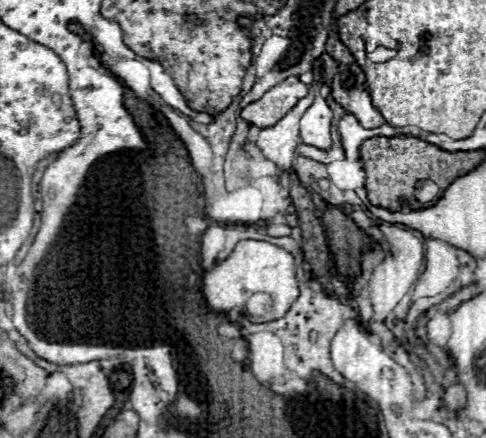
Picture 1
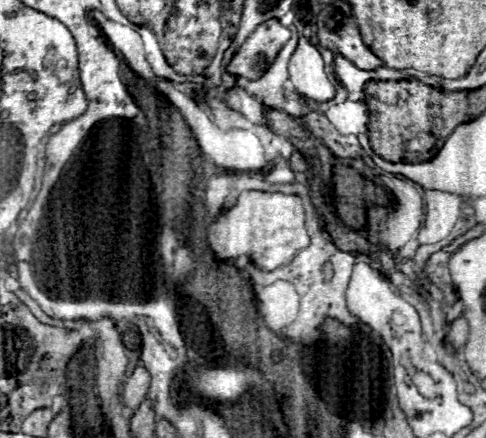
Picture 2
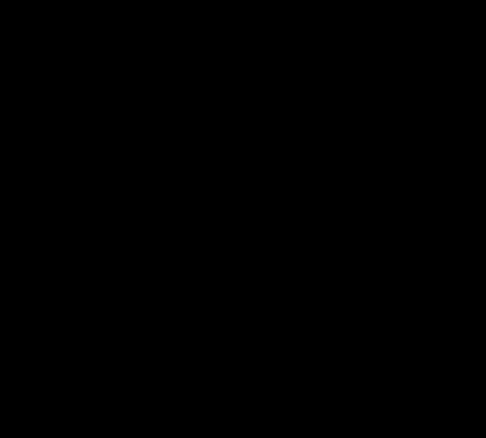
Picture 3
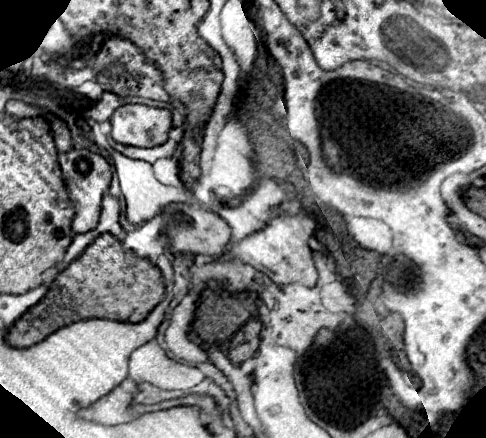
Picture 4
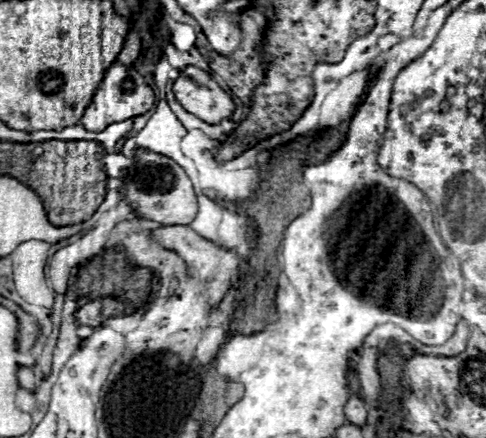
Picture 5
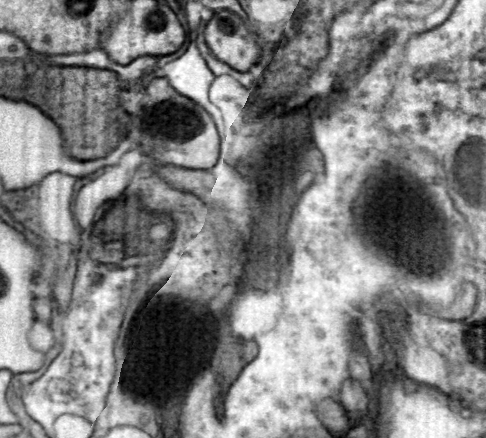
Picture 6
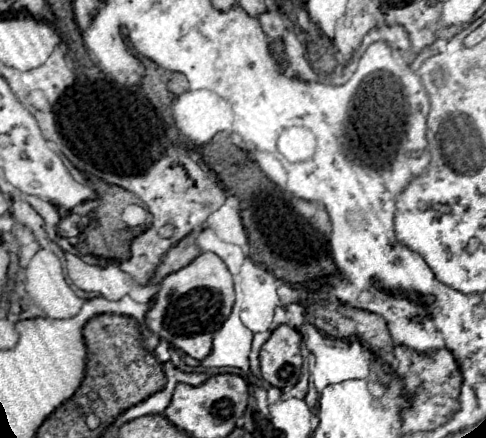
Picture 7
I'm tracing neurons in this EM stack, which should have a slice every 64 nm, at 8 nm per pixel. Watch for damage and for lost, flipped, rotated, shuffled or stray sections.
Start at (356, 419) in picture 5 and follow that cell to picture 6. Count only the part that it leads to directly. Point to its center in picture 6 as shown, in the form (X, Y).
(359, 370)

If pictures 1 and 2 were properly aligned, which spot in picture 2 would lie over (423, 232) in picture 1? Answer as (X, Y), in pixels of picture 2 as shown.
(421, 185)

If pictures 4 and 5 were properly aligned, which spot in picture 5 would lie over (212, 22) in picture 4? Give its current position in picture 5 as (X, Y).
(332, 73)

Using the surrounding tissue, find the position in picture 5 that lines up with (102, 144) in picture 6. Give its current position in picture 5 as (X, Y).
(79, 209)

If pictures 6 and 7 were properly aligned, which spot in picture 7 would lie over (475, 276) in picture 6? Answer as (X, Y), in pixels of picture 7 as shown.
(415, 49)

